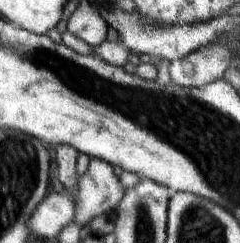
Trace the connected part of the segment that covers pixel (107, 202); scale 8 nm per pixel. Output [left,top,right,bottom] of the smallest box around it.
[74,158,125,227]

